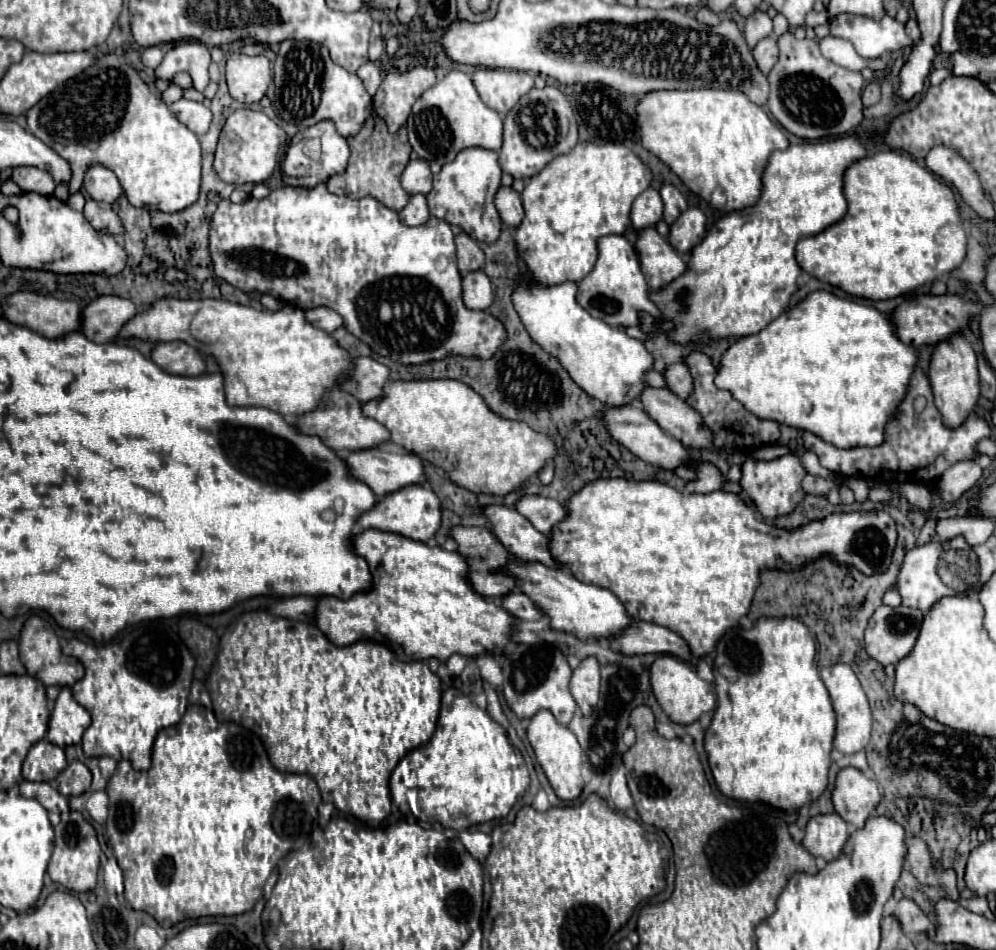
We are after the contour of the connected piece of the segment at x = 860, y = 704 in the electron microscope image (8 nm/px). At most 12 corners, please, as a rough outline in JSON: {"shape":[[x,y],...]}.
{"shape":[[847,664],[821,670],[837,712],[835,748],[871,742],[871,704]]}

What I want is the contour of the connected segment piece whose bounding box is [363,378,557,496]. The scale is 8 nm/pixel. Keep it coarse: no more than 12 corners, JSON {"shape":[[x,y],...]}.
{"shape":[[459,380],[389,382],[363,412],[479,494],[557,456]]}

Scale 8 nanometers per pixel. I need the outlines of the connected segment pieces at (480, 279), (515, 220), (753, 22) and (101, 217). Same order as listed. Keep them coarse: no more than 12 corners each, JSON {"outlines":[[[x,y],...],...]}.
{"outlines":[[[483,270],[463,276],[463,300],[487,310],[495,296]],[[501,186],[495,206],[517,228],[525,216],[521,194]],[[763,10],[753,12],[743,34],[755,48],[773,34],[771,18]],[[87,200],[83,216],[113,236],[123,234],[107,204]]]}

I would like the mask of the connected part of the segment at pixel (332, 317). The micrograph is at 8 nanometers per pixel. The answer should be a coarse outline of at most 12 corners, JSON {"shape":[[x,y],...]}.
{"shape":[[307,310],[307,320],[325,332],[343,326],[335,310]]}

